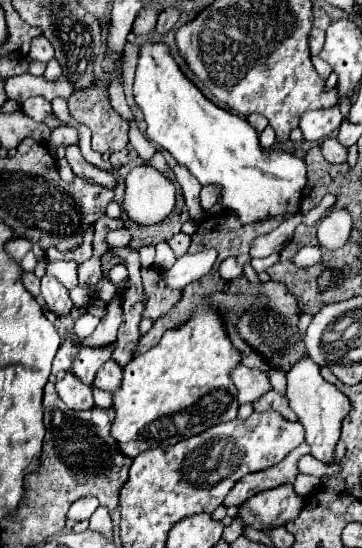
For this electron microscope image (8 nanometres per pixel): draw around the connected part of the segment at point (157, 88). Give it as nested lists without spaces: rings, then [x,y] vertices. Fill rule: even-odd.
[[[141,44],[133,94],[145,116],[149,142],[171,152],[203,186],[219,184],[221,206],[233,210],[243,224],[263,220],[265,216],[293,215],[300,211],[303,188],[307,184],[305,162],[281,150],[263,152],[255,128],[245,118],[207,100],[181,72],[167,44]]]

